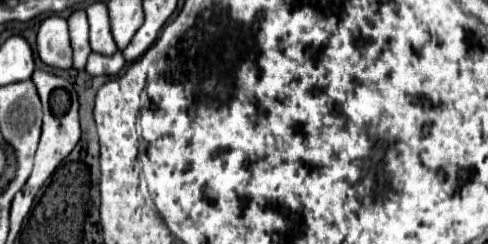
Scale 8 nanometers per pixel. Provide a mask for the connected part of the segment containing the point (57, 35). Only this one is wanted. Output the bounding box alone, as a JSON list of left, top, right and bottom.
[36,16,72,70]

